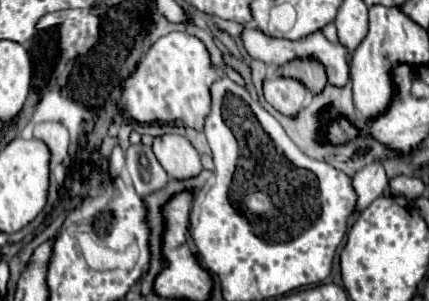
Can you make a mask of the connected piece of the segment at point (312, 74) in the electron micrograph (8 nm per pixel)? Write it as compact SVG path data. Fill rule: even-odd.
M296 58L294 62L286 62L286 66L282 66L282 76L300 80L314 94L322 92L326 86L326 70L322 70L322 64L314 62L314 58Z

